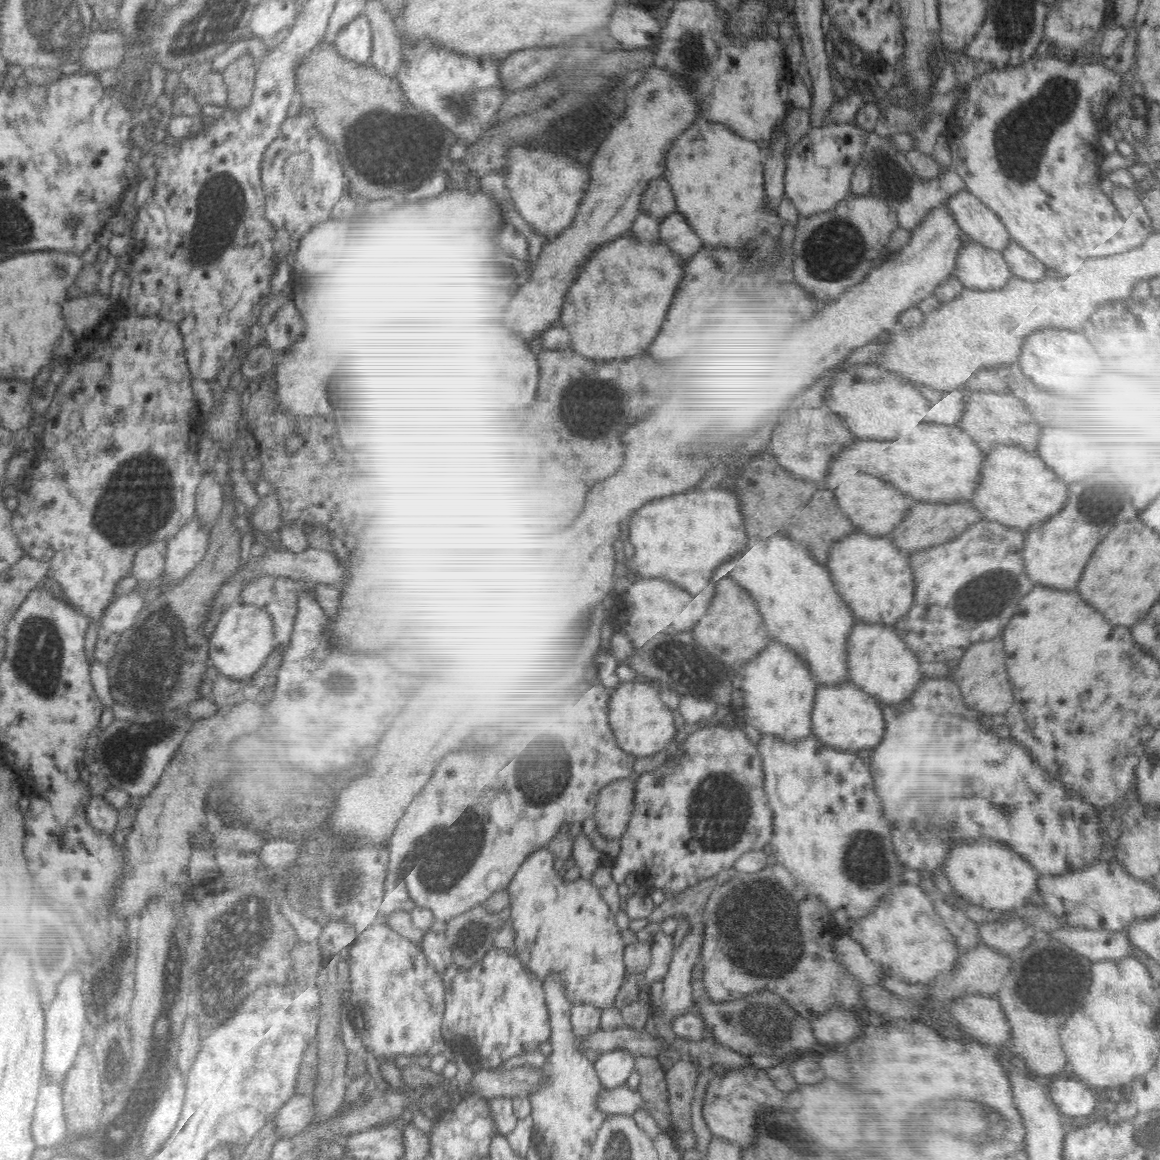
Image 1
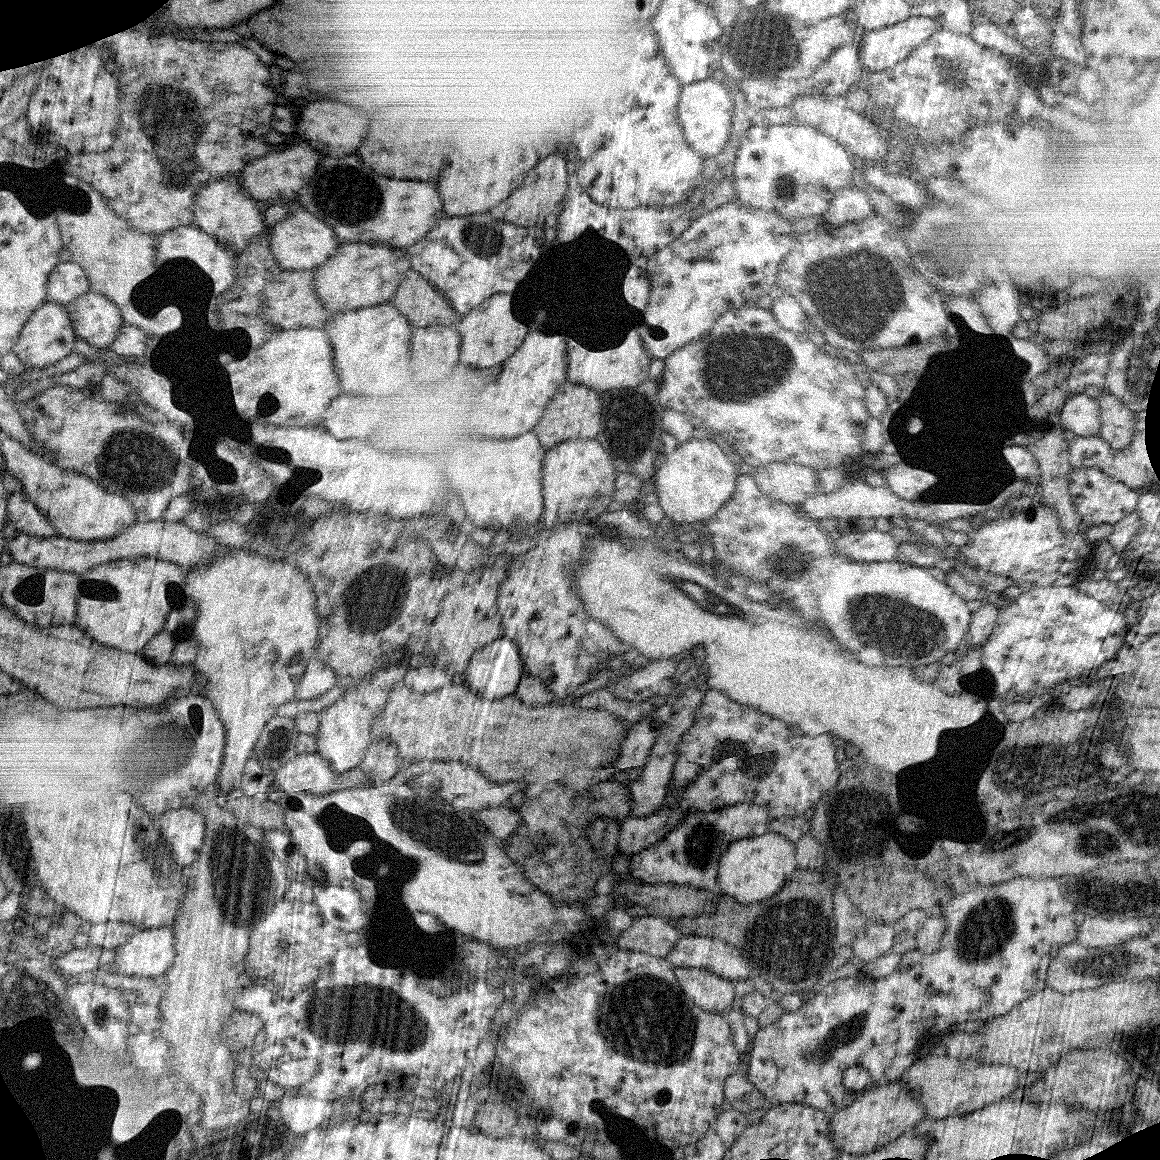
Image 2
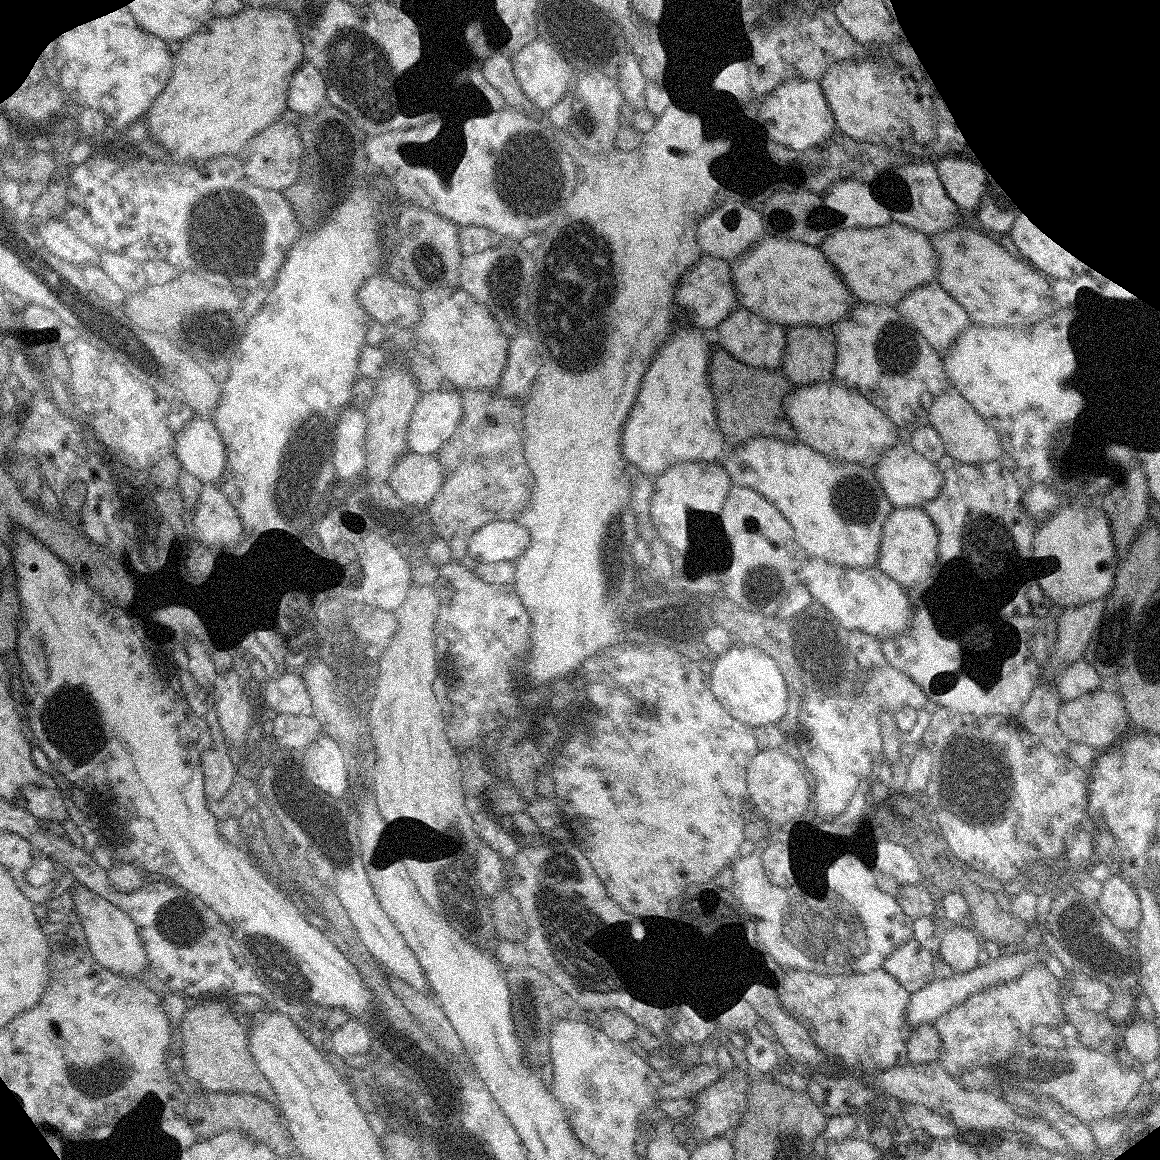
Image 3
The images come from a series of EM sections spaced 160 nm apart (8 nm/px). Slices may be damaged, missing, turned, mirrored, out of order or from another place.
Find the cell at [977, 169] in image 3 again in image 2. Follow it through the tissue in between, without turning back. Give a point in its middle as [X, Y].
[332, 126]

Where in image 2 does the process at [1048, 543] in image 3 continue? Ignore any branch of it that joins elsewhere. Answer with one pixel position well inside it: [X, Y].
[703, 113]

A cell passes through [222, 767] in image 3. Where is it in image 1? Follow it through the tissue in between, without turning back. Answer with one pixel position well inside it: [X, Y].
[149, 566]

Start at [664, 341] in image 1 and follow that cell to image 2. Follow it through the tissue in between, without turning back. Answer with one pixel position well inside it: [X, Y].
[156, 538]

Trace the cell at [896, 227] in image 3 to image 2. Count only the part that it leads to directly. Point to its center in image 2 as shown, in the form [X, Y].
[362, 275]

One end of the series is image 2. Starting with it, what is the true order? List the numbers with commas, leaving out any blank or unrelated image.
2, 1, 3

